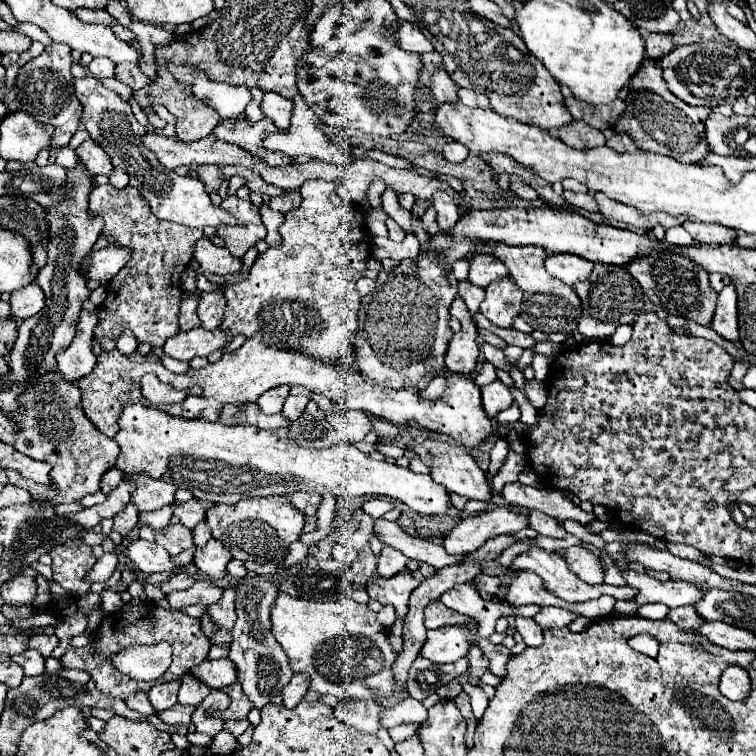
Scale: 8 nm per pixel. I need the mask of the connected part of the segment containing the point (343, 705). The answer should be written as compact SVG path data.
M344 698L334 708L334 716L340 722L348 722L368 734L376 734L376 730L380 728L380 706L372 700Z

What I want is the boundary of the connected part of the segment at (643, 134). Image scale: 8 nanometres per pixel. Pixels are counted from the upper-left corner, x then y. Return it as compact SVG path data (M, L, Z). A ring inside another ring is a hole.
M646 60L642 64L642 70L630 80L626 114L618 118L614 130L632 136L636 146L644 152L666 154L684 164L702 164L702 160L710 152L710 146L706 142L706 132L704 132L704 124L708 116L710 116L708 108L694 108L684 100L676 98L668 90L658 62ZM656 122L662 122L662 124L656 124Z

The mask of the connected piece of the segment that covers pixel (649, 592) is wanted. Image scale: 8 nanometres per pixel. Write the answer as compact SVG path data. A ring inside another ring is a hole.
M626 570L624 578L630 586L634 586L640 592L636 598L638 606L648 604L648 602L664 602L670 608L678 608L678 606L688 606L688 604L698 602L698 598L702 598L704 594L690 582L682 582L682 580L660 582L644 572Z

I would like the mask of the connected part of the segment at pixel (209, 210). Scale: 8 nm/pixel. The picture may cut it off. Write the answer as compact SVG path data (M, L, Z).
M92 76L74 78L74 86L78 100L84 106L84 114L80 120L82 128L86 128L92 140L96 140L106 150L106 154L110 154L112 166L124 170L130 176L130 186L134 186L148 200L152 212L160 220L192 228L218 228L236 224L232 214L210 202L210 196L204 190L200 178L180 176L174 170L168 170L156 162L154 154L150 154L150 150L142 146L142 134L146 134L146 128L136 120L128 102L124 102L116 92L106 90L102 82Z

